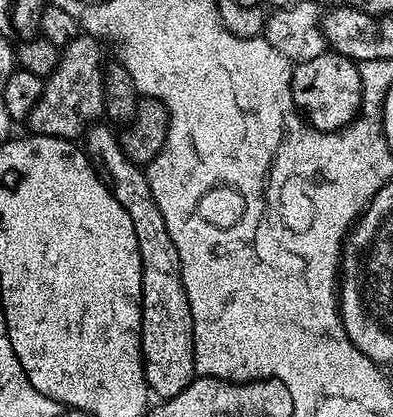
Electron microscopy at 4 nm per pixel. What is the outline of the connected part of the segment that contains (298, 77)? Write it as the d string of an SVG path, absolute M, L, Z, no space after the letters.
M334 52L313 56L313 60L298 63L291 71L291 100L314 130L342 130L350 126L359 112L362 89L360 67Z

